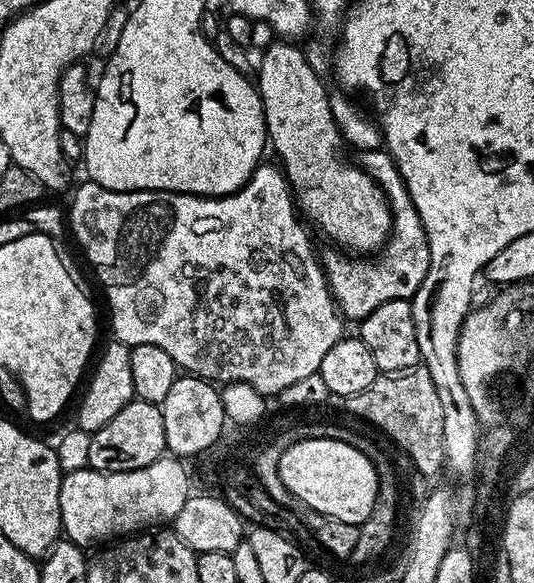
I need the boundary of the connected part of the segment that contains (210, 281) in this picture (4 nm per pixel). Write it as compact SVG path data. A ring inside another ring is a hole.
M266 161L257 167L248 182L236 193L217 197L185 195L175 191L113 191L89 181L83 181L78 188L73 188L74 200L70 203L70 211L68 207L68 231L72 239L74 235L75 241L82 246L87 261L94 266L94 271L106 290L106 299L110 302L110 327L114 330L113 338L117 342L126 343L129 347L157 345L164 349L164 353L168 353L168 357L174 359L175 365L183 372L197 375L200 379L208 379L215 385L247 383L267 397L278 397L296 381L318 373L320 361L324 361L328 349L332 349L332 345L343 338L344 319L338 306L334 304L326 273L322 270L316 251L314 255L310 235L302 228L303 220L296 210L290 182L281 166L271 163Z

